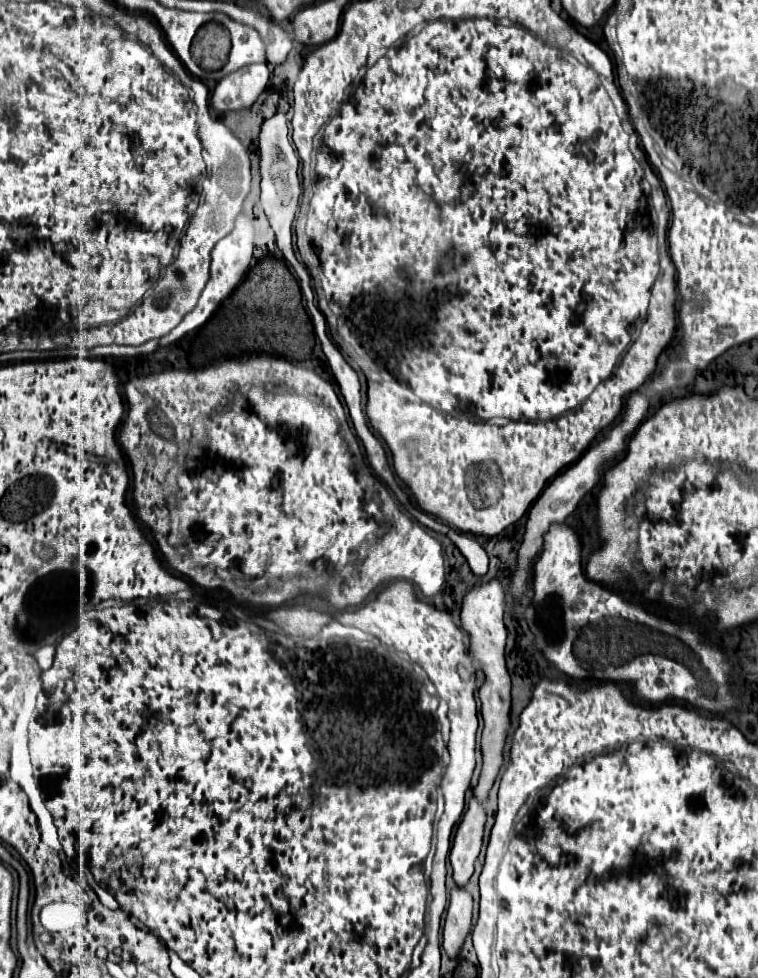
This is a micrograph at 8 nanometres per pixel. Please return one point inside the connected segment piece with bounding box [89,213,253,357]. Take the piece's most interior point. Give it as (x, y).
(232, 256)

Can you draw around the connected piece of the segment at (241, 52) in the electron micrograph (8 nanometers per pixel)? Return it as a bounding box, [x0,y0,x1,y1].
[223,17,265,75]

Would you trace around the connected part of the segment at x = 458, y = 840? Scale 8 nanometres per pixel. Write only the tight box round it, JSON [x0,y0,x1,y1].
[451,797,485,887]

